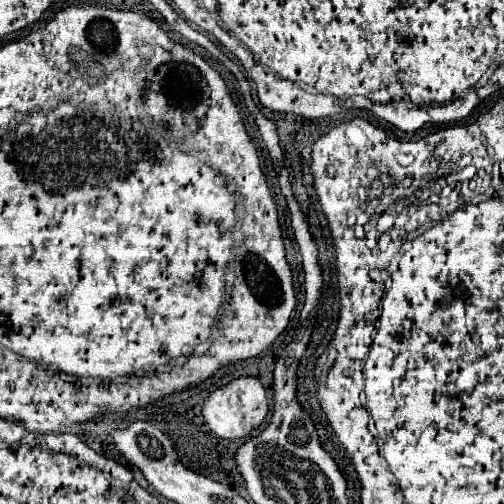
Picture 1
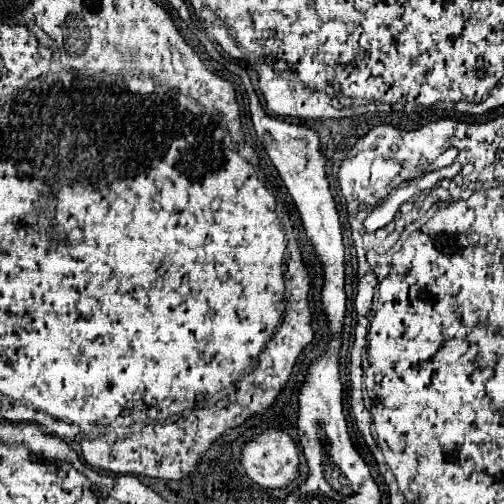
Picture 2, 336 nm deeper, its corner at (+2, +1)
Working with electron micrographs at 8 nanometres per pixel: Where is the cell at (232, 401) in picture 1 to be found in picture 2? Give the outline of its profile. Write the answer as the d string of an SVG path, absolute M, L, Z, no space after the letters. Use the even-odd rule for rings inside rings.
M265 428L263 432L257 432L241 450L241 466L245 468L247 476L263 488L285 488L297 478L297 464L297 444L279 428Z

